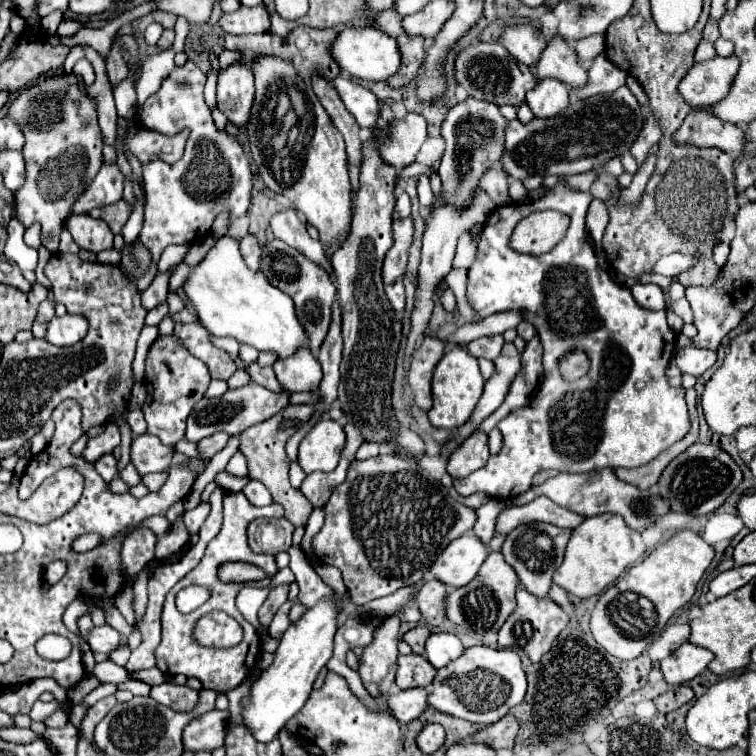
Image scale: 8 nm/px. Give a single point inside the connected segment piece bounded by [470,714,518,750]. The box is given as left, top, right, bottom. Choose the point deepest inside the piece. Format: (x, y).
(501, 734)

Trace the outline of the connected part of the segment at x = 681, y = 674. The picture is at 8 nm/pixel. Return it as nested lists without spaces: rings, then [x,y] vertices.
[[[684,642],[678,650],[674,650],[668,658],[660,662],[660,670],[668,684],[680,686],[692,680],[694,676],[702,674],[706,666],[712,662],[712,658],[714,654],[710,650]]]

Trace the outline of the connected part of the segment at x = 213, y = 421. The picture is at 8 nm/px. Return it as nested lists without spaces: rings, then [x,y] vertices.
[[[254,382],[248,386],[242,386],[242,388],[236,388],[236,390],[228,390],[224,396],[214,398],[214,400],[202,398],[188,416],[186,440],[202,440],[202,438],[206,438],[214,432],[220,432],[220,430],[228,432],[230,436],[240,434],[246,428],[272,418],[274,414],[278,414],[286,406],[288,406],[288,394],[274,394]]]

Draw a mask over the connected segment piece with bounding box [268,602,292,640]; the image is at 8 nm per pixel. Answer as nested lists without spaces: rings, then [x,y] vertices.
[[[292,602],[282,604],[282,606],[280,606],[280,610],[278,610],[278,614],[274,616],[274,620],[272,620],[272,624],[270,624],[270,628],[268,628],[268,634],[272,636],[272,638],[276,638],[276,640],[280,640],[280,638],[282,638],[282,634],[286,632],[286,628],[290,626],[290,618],[288,618],[290,606],[292,606]]]

